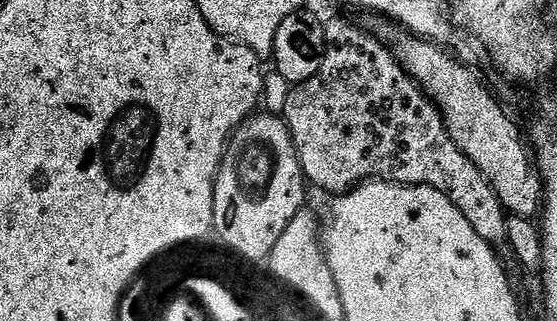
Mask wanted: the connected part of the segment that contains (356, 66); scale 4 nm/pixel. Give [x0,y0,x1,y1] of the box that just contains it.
[282,17,509,247]

